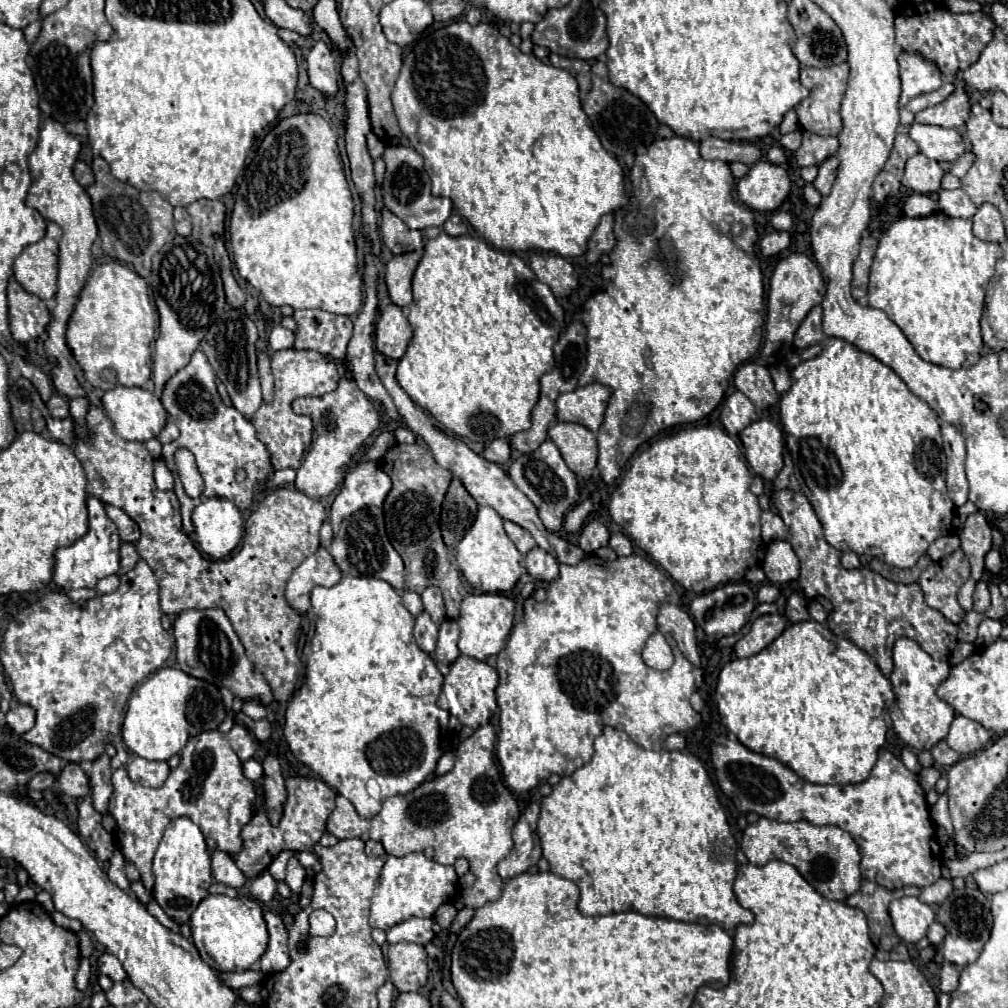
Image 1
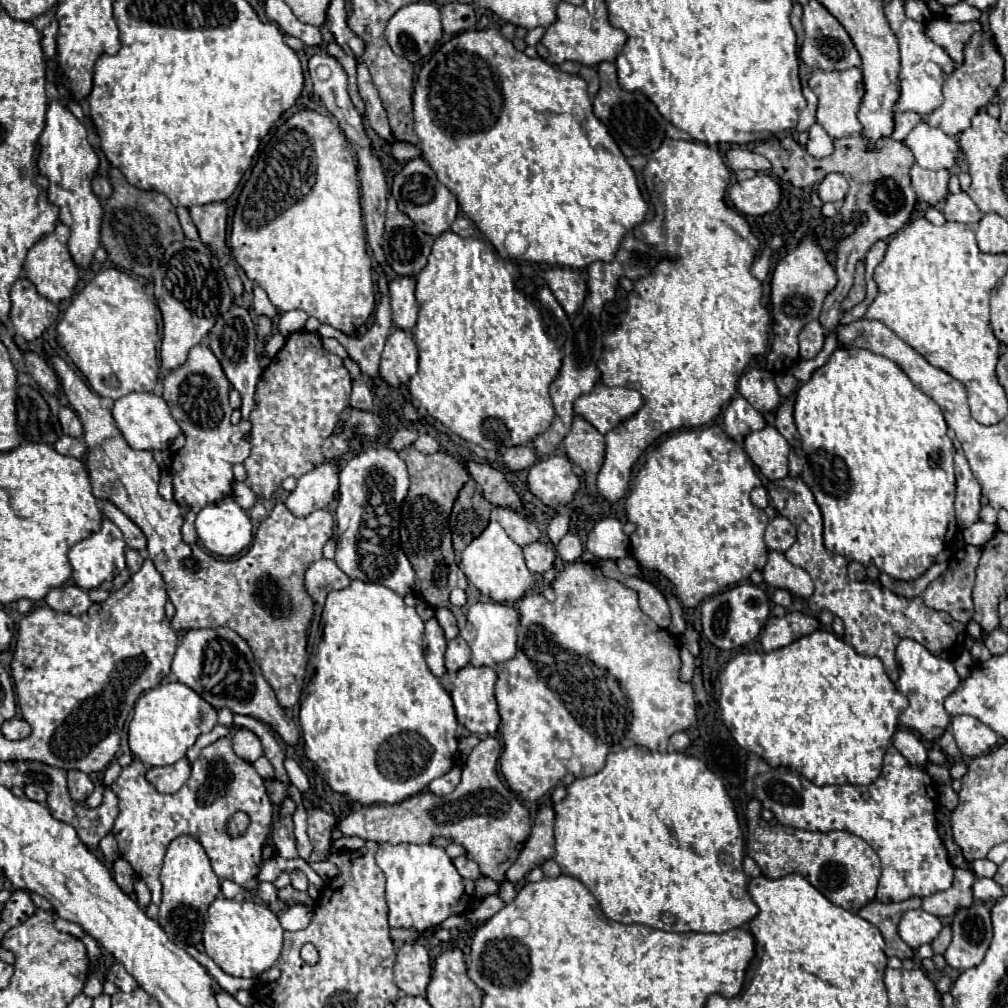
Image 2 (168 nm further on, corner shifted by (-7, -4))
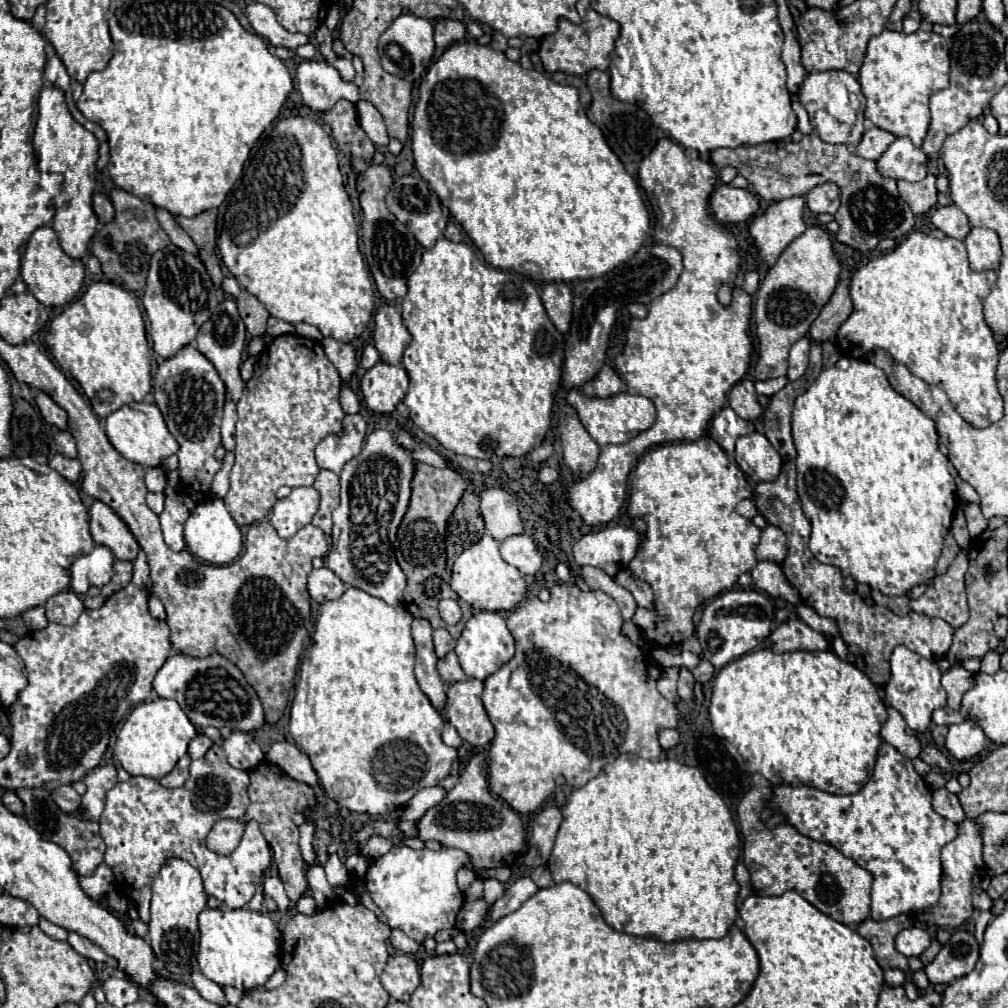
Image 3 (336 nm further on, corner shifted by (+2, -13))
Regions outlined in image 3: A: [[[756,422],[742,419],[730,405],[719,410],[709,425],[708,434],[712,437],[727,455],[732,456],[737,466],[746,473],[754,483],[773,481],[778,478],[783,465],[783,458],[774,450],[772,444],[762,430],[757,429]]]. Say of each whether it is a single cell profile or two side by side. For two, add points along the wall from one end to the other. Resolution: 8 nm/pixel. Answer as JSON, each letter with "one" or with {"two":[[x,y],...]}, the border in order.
{"A":{"two":[[756,429],[751,433],[742,435],[735,442],[732,455]]}}

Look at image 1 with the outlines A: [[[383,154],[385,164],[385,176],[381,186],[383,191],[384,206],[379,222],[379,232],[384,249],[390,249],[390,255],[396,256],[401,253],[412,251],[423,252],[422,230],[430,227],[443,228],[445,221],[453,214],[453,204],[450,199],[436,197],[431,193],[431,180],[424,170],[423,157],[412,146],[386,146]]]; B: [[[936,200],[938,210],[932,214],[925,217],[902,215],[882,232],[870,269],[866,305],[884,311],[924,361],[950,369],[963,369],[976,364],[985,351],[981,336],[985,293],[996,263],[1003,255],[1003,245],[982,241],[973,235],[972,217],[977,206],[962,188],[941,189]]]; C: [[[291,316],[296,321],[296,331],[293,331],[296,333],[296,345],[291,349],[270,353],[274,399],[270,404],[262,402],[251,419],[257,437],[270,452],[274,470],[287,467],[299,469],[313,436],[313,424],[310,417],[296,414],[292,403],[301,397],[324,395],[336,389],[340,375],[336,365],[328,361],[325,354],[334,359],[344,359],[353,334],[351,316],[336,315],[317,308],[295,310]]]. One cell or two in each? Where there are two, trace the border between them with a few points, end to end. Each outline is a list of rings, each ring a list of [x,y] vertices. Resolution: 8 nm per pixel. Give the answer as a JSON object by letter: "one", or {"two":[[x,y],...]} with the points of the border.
{"A":{"two":[[384,208],[391,210],[410,228],[421,231]]},"B":{"two":[[938,210],[950,216],[971,218]]},"C":{"two":[[292,348],[309,348],[324,354]]}}

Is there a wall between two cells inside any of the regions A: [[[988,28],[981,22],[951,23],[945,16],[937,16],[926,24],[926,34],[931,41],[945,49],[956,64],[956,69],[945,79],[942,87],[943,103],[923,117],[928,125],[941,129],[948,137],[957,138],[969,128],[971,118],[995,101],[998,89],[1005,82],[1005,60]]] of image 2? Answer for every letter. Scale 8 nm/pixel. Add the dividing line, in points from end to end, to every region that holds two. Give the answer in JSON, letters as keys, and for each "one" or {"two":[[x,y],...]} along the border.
{"A":{"two":[[984,26],[974,32],[964,43],[962,62],[956,66]]}}

